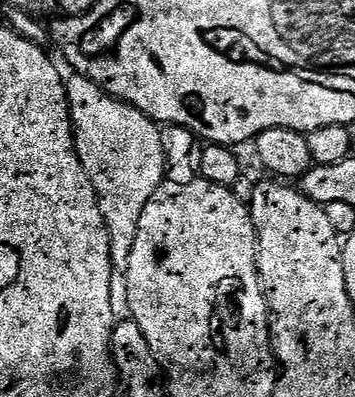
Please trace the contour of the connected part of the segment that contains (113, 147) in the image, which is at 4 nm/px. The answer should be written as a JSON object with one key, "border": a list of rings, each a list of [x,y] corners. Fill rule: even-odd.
{"border":[[[74,76],[66,83],[66,95],[70,105],[70,119],[74,122],[74,147],[98,193],[98,203],[110,227],[110,255],[115,267],[124,268],[129,264],[132,248],[136,244],[136,232],[140,228],[140,216],[148,200],[162,187],[167,177],[166,156],[159,123],[142,110],[114,98],[97,86],[91,78]]]}

